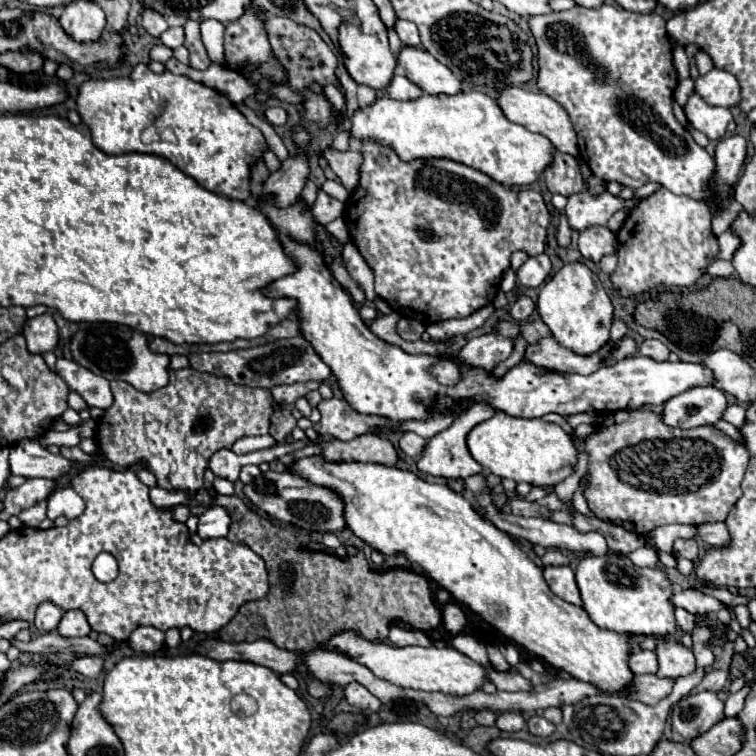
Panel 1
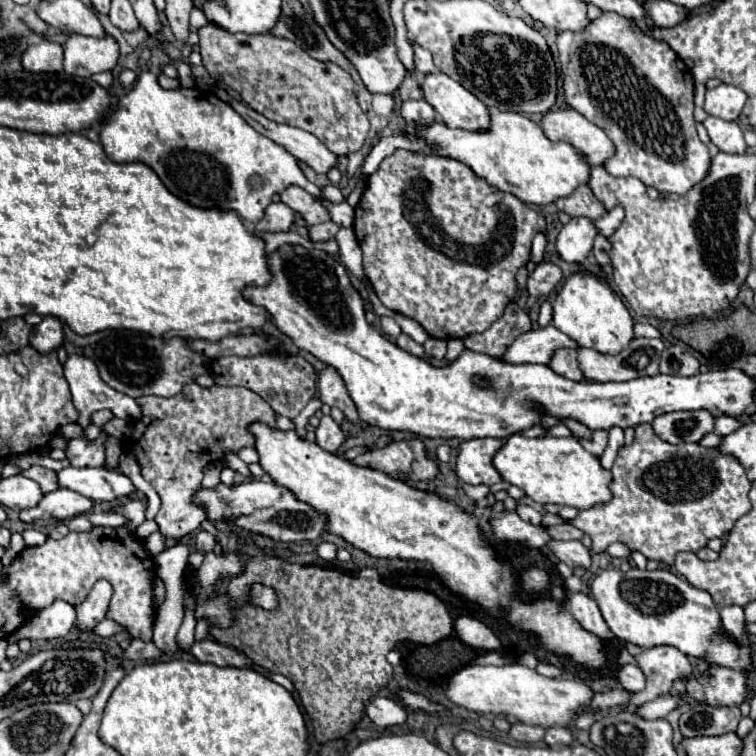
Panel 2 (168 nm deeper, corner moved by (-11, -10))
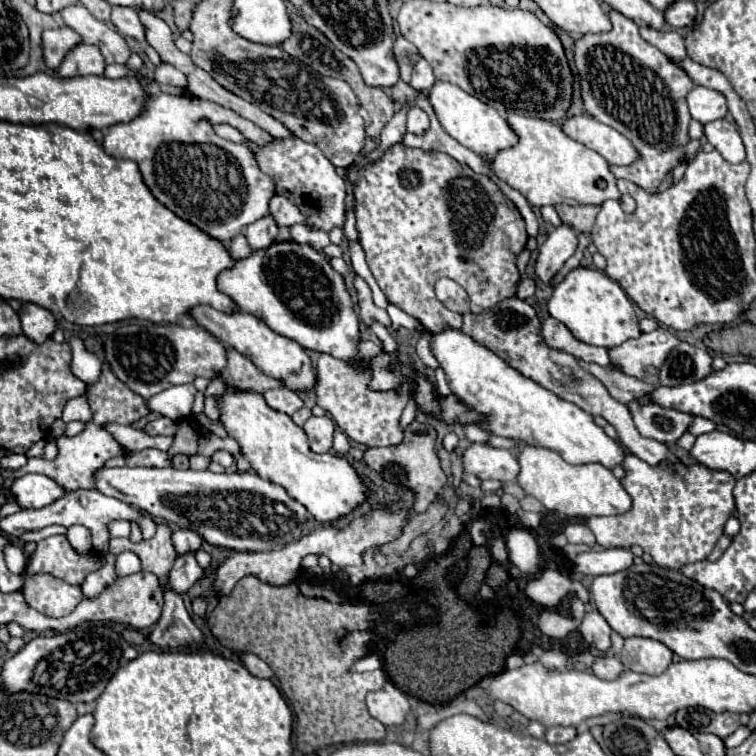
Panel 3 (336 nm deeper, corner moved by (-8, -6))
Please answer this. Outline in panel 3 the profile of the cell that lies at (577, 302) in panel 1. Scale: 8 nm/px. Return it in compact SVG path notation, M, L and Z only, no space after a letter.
M584 266L572 270L554 288L552 298L548 300L548 312L564 326L568 326L574 338L580 338L580 342L588 342L592 346L612 348L624 344L630 338L640 336L638 318L634 314L632 302L628 300L626 292L618 286L618 282L614 282L600 270L592 270Z

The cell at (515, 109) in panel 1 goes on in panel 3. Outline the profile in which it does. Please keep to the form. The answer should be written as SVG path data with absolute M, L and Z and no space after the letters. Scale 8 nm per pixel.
M588 114L566 118L562 122L562 132L566 136L570 136L572 140L584 144L586 148L596 150L610 164L624 166L624 164L636 160L636 150L628 142L628 138L624 138L620 132L594 120Z

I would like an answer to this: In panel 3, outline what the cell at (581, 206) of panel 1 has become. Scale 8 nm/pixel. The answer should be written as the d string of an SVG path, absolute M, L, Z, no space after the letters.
M560 224L540 248L536 262L536 274L540 276L540 280L550 284L552 276L576 252L576 248L578 248L578 232L568 224Z

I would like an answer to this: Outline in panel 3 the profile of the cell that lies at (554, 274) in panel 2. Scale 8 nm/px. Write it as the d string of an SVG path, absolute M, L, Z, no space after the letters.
M522 278L520 284L518 284L516 296L518 296L520 300L526 300L526 298L530 298L530 296L534 294L534 290L536 290L536 282L534 282L532 278Z

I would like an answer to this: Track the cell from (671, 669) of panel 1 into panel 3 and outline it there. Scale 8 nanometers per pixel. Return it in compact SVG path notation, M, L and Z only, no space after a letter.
M628 638L620 654L620 660L628 670L648 676L662 674L672 664L672 658L674 652L666 644L650 638Z

